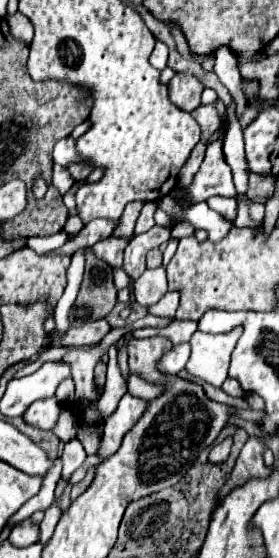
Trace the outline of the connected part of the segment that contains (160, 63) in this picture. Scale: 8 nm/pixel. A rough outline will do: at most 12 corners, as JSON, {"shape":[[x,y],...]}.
{"shape":[[158,42],[150,56],[150,64],[158,70],[166,68],[168,48]]}

